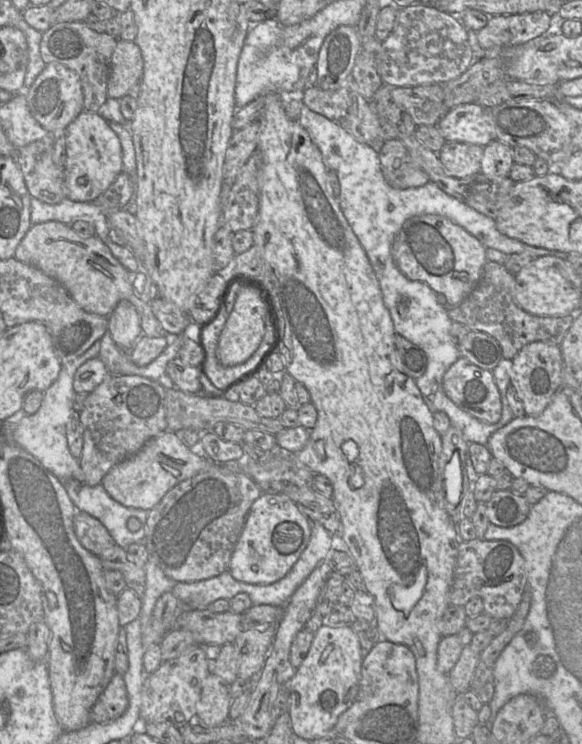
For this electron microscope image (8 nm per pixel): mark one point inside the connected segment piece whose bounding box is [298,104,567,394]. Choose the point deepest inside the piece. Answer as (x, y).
(375, 211)

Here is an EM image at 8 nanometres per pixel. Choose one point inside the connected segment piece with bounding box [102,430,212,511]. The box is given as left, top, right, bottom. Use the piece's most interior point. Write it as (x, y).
(141, 481)

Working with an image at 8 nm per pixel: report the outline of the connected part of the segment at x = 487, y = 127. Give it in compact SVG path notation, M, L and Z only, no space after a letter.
M477 103L455 106L436 127L446 141L477 144L485 147L495 138L495 128L488 108Z

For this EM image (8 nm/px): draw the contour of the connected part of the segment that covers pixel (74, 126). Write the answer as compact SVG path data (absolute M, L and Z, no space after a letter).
M82 111L63 131L66 141L64 184L66 198L94 202L123 170L119 138L97 112Z

